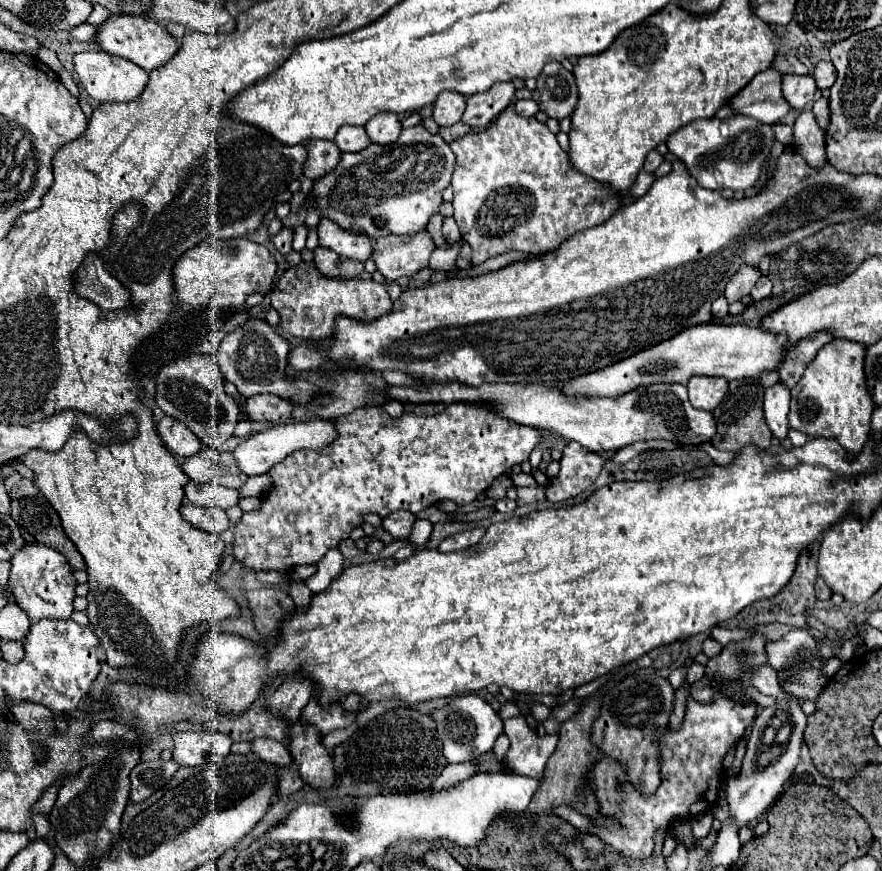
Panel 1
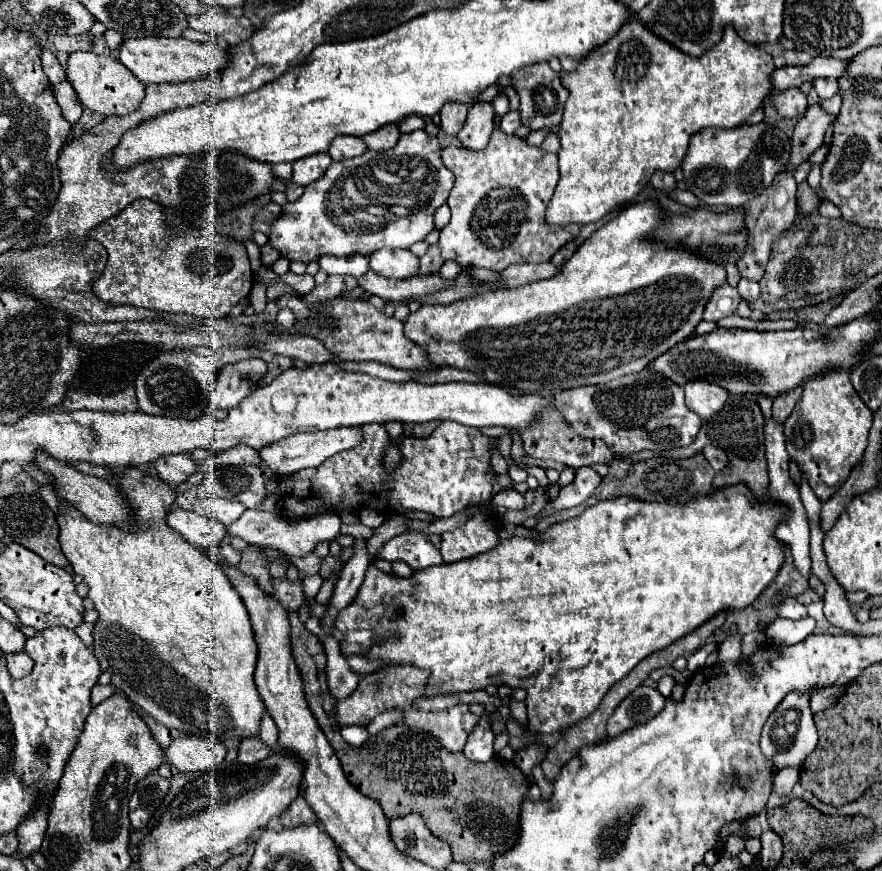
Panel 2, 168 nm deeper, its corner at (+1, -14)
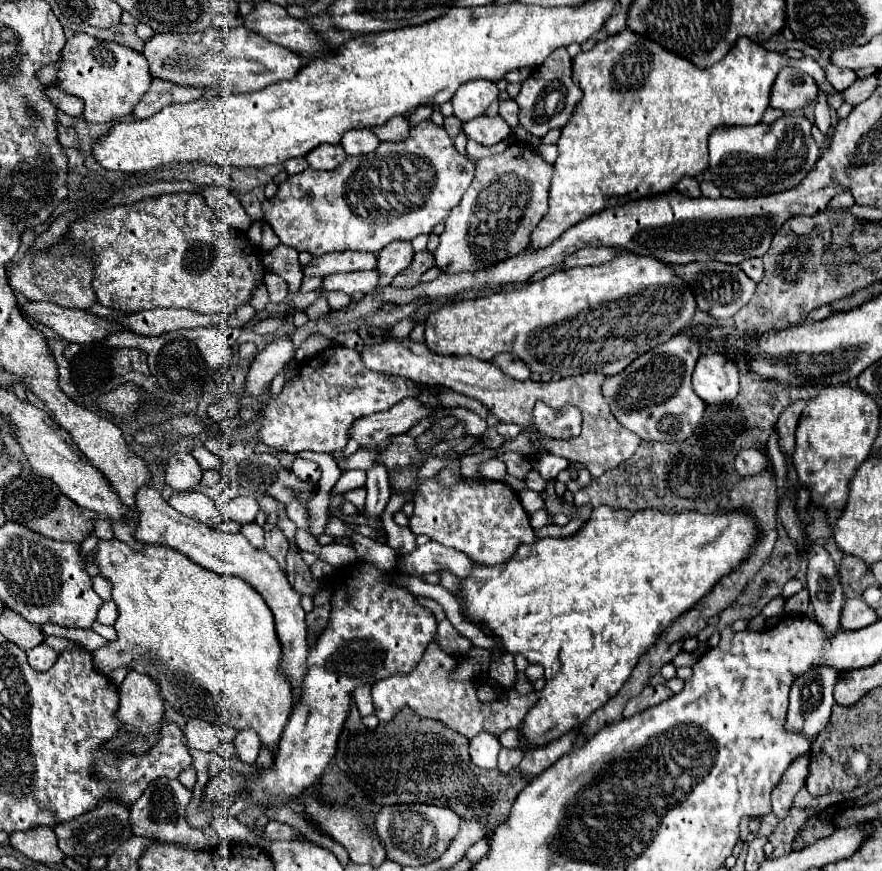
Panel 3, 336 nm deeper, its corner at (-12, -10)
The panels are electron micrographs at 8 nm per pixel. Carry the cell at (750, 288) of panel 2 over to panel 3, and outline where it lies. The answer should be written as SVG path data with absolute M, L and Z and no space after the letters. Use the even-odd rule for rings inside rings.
M747 259L747 261L741 263L739 267L741 267L741 269L747 273L747 277L753 279L755 283L759 283L759 281L763 279L763 275L765 275L765 267L763 267L761 259Z

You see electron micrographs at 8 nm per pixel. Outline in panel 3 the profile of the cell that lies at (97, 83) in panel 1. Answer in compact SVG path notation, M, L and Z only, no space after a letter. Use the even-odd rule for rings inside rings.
M75 33L67 39L61 59L63 65L59 69L59 85L67 93L85 101L83 117L93 123L107 123L129 115L151 85L149 65L141 53L117 43L99 41L87 33Z

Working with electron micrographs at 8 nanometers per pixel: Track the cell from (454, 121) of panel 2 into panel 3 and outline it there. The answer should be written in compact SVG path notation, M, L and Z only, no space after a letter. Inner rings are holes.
M483 79L461 85L451 99L455 117L461 119L463 123L467 123L467 121L483 115L487 111L487 107L491 105L491 101L497 99L497 95L499 95L497 85L483 81Z

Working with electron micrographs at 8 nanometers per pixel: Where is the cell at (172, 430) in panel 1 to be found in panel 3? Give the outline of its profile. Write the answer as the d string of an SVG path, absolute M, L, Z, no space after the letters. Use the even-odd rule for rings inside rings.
M171 453L165 467L165 483L175 491L187 491L199 485L203 475L201 465L191 453Z

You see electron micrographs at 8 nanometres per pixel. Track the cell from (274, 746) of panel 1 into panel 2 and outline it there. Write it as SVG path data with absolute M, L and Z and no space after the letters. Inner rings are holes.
M244 737L238 747L238 761L244 765L252 765L252 763L266 759L270 753L274 753L274 751L268 745L264 745L260 739Z

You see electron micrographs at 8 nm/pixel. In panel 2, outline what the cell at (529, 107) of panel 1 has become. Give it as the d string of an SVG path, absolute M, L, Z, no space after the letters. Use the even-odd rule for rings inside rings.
M508 111L502 119L500 119L500 129L508 135L512 135L516 129L520 127L520 113L518 111Z

